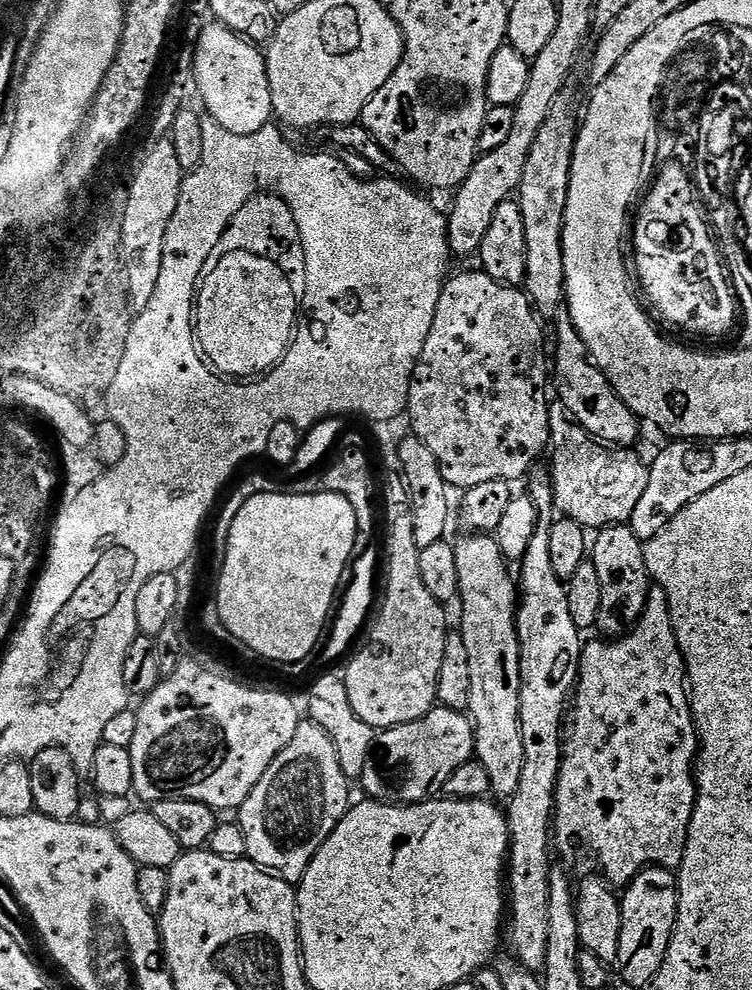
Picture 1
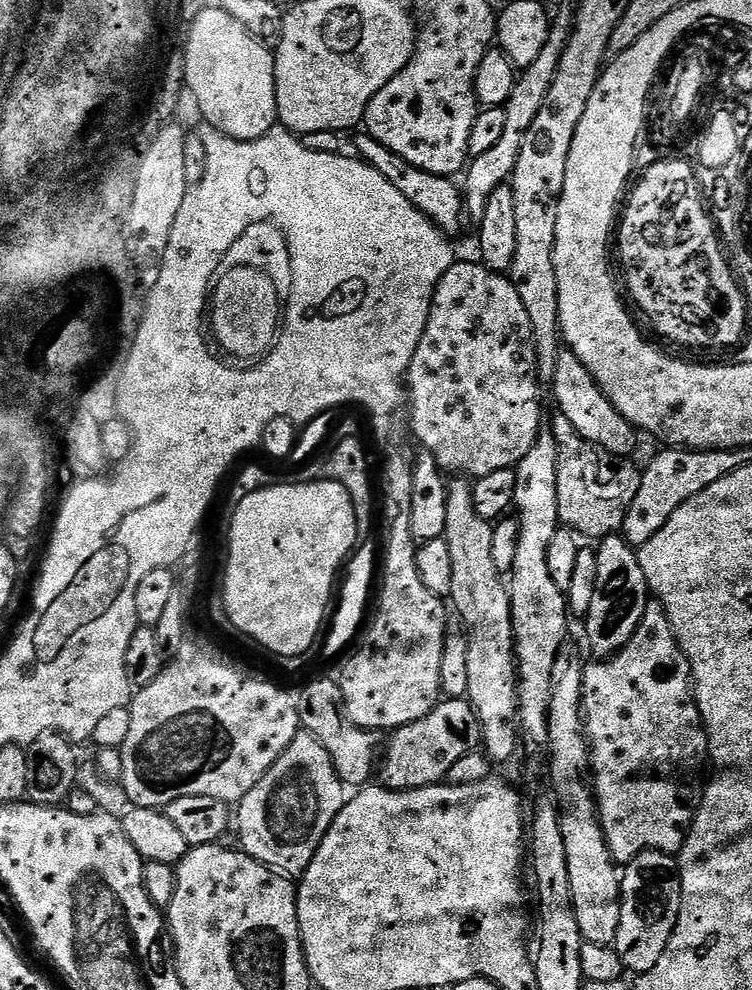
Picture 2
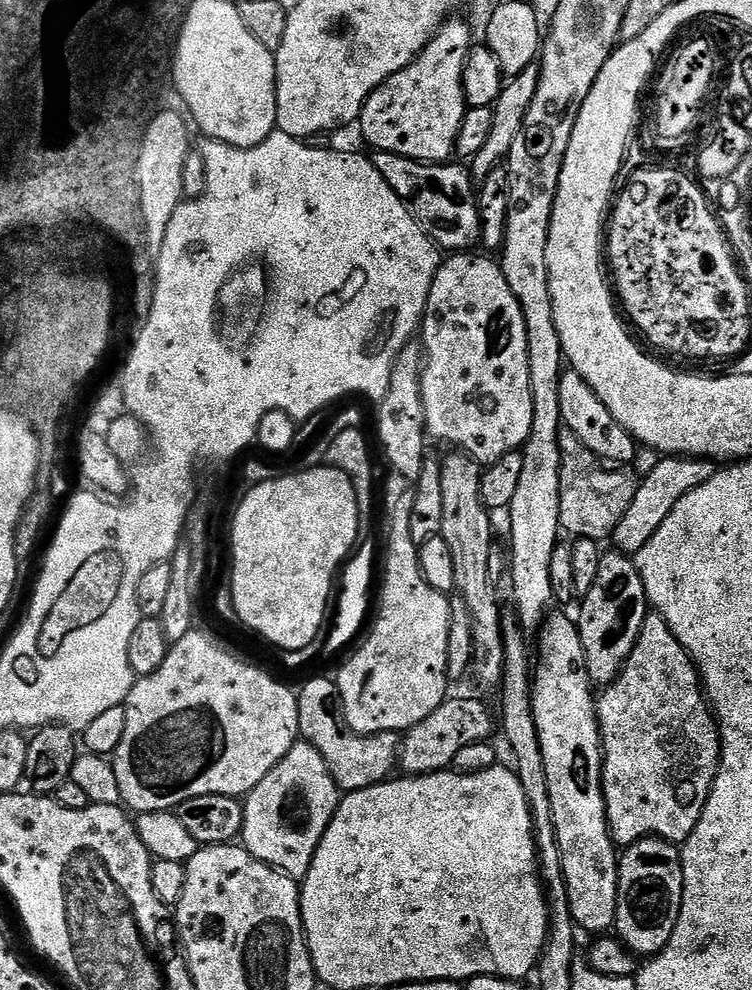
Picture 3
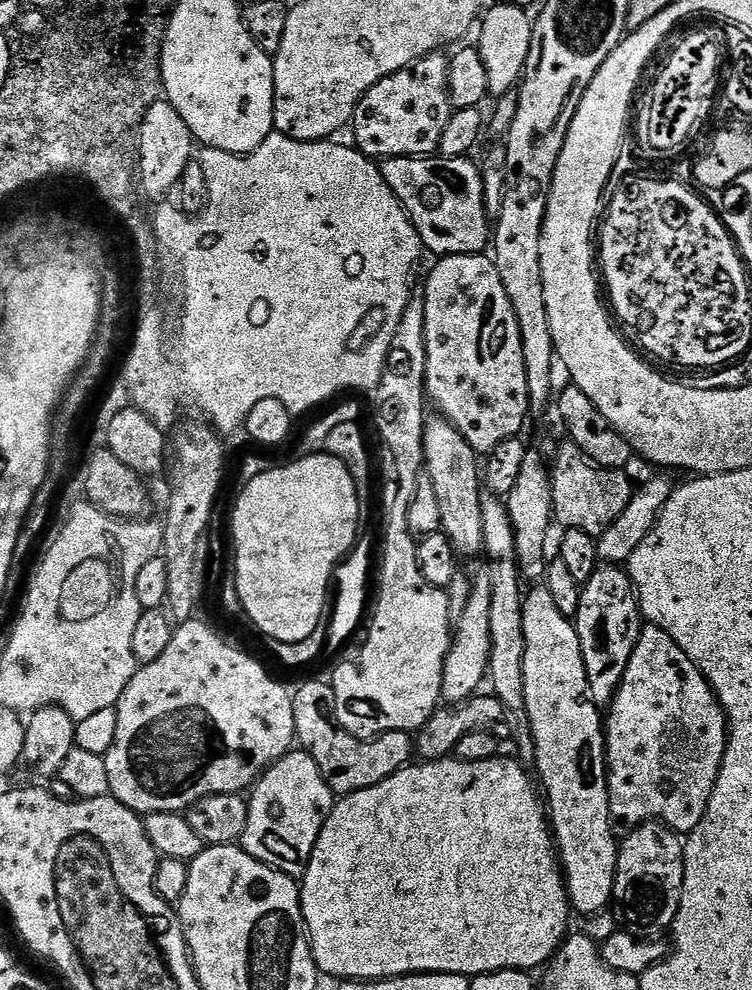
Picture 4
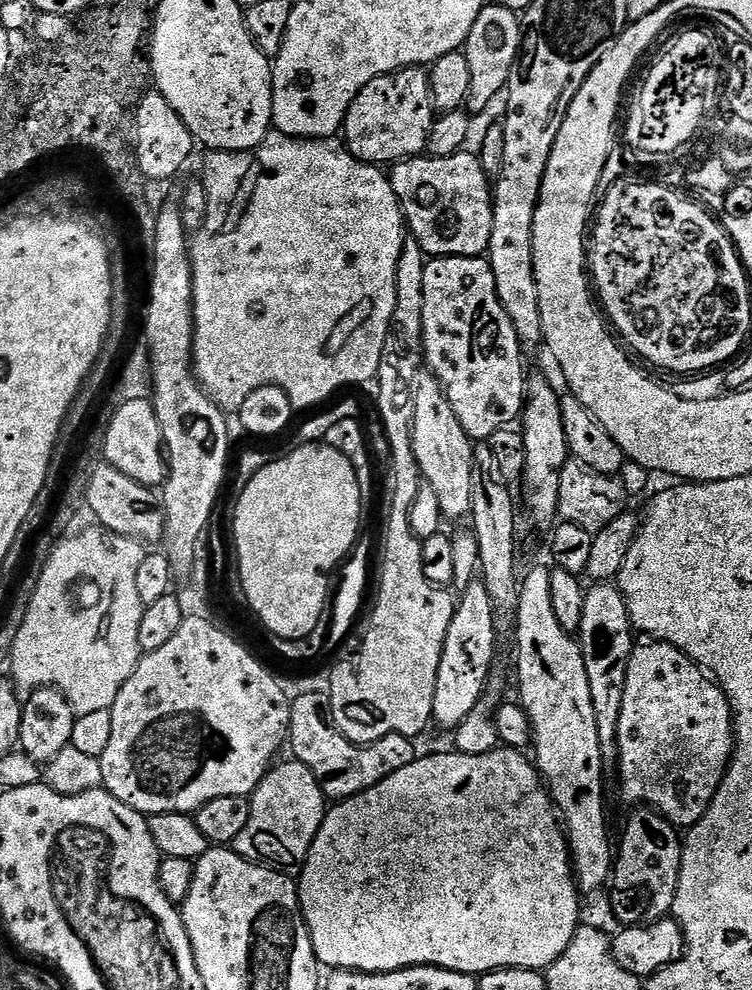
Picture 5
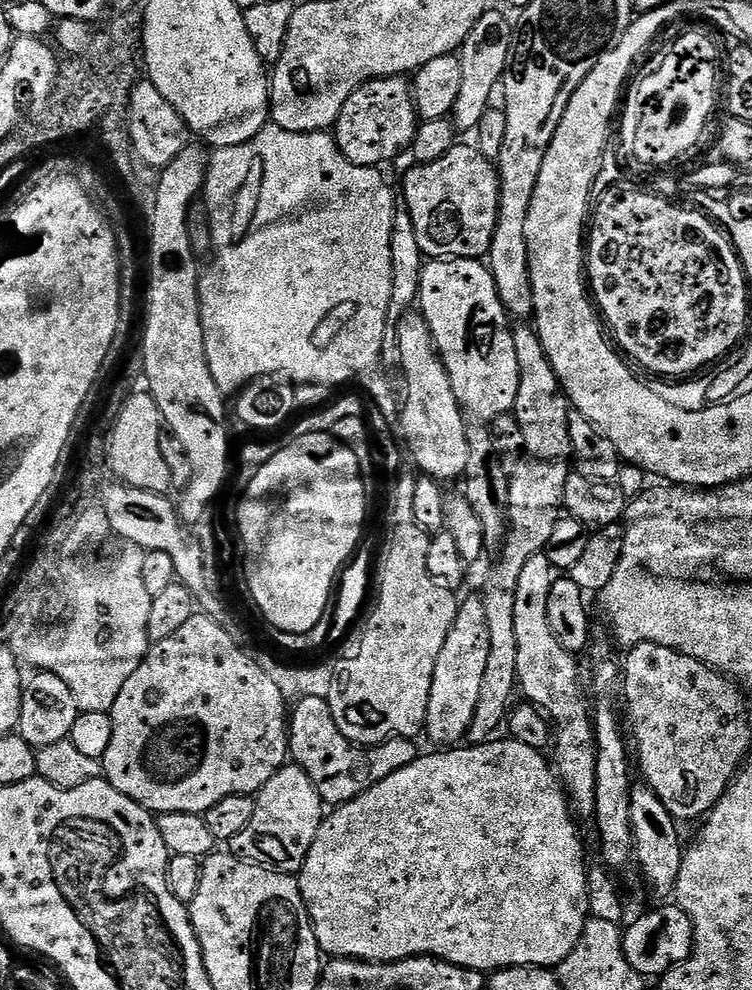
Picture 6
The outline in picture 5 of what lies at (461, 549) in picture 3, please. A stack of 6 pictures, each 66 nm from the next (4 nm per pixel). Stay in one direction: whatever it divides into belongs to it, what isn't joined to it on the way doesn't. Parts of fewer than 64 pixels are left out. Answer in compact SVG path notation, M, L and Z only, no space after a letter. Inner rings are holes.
M424 374L419 377L414 389L414 422L412 423L412 445L414 458L418 458L418 466L423 483L430 485L438 494L438 503L442 506L442 514L449 521L471 517L472 491L474 490L474 441L462 430L462 422L458 422L458 414L454 414L454 406L446 398L442 386L435 376Z

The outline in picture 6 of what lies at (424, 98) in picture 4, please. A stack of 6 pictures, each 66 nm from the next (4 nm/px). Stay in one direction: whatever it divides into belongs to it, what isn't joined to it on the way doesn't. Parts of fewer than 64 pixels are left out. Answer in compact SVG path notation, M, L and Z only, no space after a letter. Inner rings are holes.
M377 76L346 98L342 114L334 125L336 145L354 166L380 168L399 152L407 153L418 127L416 104L412 100L412 85L404 76Z

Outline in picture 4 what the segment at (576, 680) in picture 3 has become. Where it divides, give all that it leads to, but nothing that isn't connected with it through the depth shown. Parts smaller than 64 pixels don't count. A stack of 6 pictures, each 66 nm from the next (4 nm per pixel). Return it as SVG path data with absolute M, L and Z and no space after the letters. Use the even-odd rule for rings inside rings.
M536 586L524 597L522 630L526 630L526 658L522 664L522 682L526 694L526 714L530 718L536 747L535 775L544 783L543 795L550 813L550 827L556 842L560 866L568 886L568 902L573 913L596 916L613 903L618 836L612 833L614 821L608 801L608 762L606 724L601 709L588 697L586 662L578 642L576 625L558 610L547 586Z

